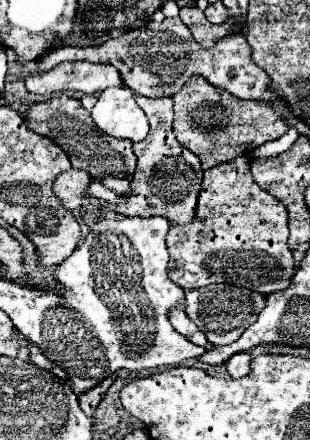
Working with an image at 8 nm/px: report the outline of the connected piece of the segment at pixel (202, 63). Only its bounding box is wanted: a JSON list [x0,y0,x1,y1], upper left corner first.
[39,19,269,99]

